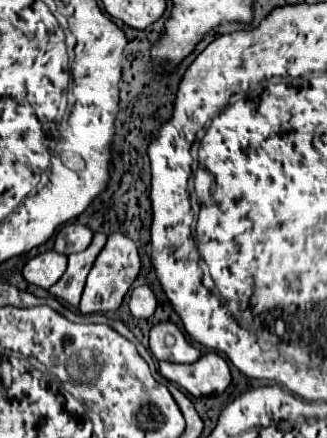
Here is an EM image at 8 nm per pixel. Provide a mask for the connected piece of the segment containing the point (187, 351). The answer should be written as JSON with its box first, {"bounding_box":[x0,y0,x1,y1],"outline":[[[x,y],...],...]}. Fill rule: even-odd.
{"bounding_box":[149,323,201,363],"outline":[[[157,323],[149,331],[149,351],[159,361],[195,363],[201,351],[193,347],[175,323]]]}

